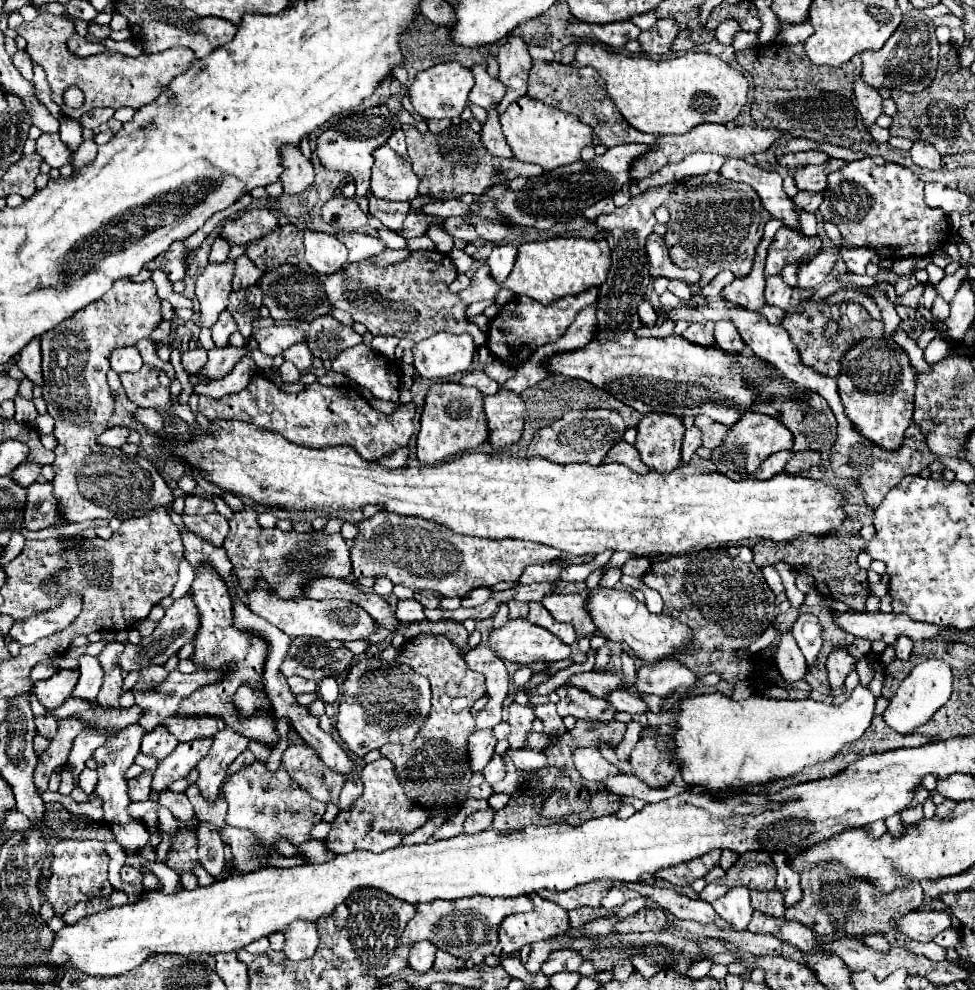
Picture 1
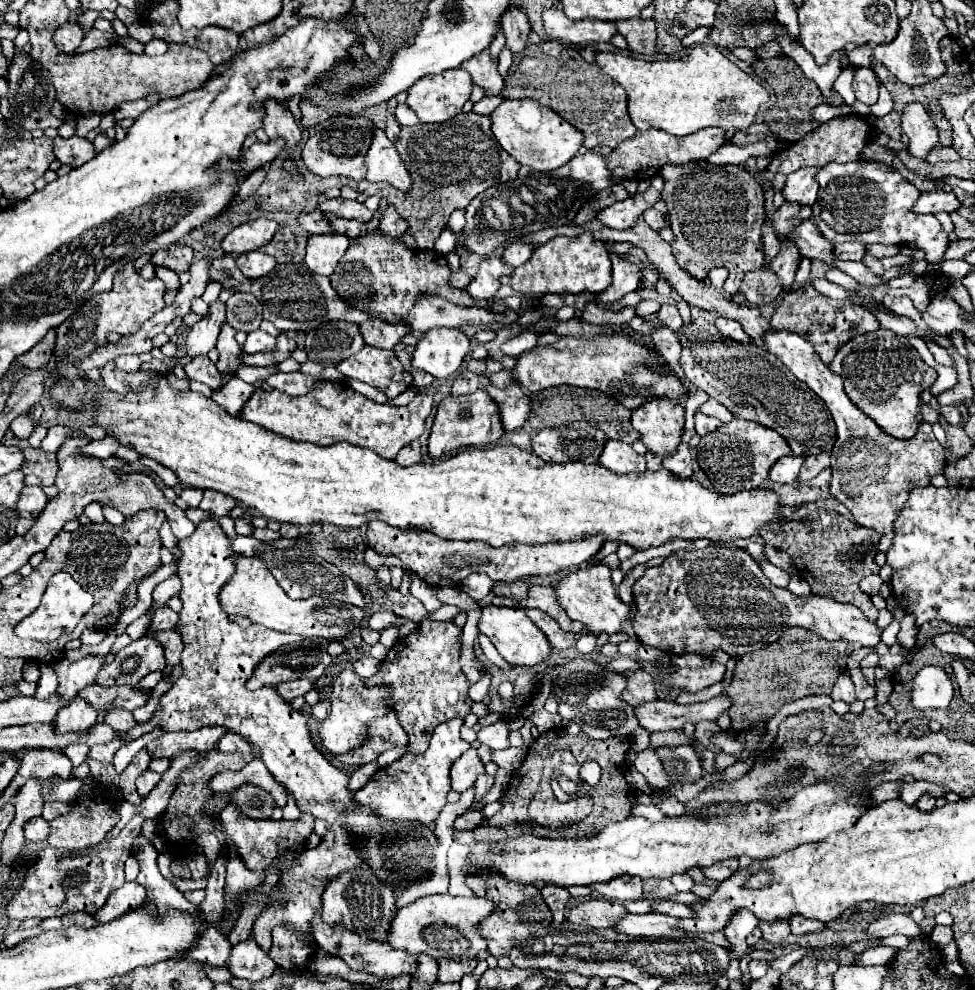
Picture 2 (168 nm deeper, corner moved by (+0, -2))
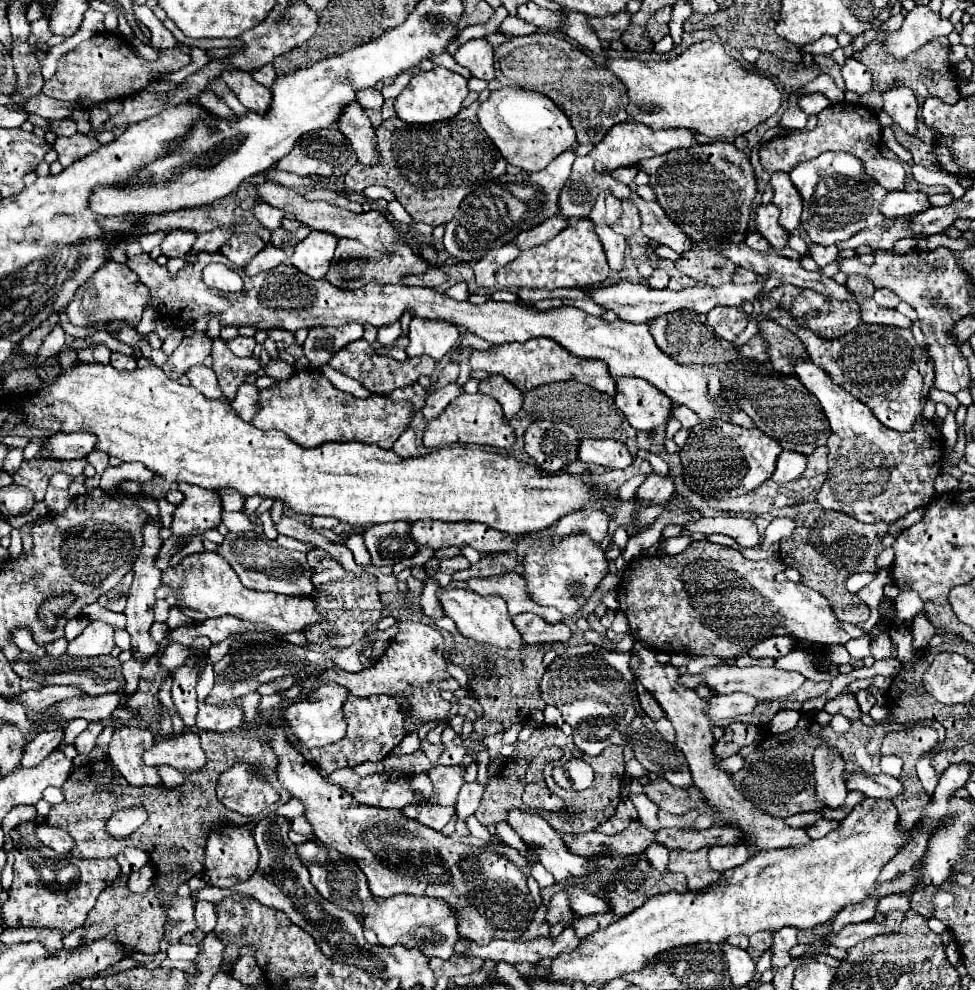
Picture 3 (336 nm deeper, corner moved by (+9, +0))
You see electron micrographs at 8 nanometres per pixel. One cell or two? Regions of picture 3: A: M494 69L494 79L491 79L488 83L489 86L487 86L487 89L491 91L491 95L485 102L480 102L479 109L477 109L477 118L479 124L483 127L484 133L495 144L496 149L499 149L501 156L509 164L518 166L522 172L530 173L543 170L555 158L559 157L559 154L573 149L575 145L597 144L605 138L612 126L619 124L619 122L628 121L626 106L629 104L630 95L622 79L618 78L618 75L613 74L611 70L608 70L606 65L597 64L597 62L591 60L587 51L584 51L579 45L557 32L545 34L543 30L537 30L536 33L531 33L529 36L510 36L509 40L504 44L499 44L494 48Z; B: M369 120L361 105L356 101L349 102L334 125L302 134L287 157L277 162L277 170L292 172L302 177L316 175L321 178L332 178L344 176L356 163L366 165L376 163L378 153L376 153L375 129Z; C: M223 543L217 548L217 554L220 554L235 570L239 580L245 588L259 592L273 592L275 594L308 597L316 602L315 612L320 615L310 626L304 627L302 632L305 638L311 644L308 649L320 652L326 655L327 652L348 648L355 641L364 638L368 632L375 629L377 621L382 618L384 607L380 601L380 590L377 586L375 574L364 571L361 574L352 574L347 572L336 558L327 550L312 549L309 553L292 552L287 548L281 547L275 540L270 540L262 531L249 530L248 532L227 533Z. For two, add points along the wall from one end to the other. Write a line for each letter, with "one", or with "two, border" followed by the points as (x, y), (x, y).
A: two, border (491, 91), (499, 87), (517, 86), (546, 94), (568, 118), (575, 132), (577, 144)
B: two, border (334, 124), (348, 141), (358, 162)
C: two, border (306, 554), (307, 568), (311, 572), (310, 582), (314, 587), (310, 595)

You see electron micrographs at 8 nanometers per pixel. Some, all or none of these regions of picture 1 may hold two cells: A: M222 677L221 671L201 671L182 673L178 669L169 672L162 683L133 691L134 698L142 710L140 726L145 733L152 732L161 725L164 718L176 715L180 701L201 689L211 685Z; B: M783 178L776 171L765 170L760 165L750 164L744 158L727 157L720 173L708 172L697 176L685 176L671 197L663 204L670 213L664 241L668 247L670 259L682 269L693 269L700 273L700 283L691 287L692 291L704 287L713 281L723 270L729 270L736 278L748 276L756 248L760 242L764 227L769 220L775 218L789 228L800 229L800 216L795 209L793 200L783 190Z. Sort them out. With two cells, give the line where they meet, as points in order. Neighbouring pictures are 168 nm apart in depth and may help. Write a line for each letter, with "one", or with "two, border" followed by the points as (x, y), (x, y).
A: one
B: two, border (718, 173), (730, 180), (748, 184), (757, 193), (761, 205), (772, 218)

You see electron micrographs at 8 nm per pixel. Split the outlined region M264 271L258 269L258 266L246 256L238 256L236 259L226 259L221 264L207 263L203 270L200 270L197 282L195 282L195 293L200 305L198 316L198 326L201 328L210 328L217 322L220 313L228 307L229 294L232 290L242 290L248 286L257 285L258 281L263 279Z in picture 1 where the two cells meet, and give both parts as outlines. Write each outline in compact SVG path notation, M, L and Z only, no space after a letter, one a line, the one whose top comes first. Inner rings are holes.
M238 256L234 262L234 277L232 280L233 290L242 290L248 286L257 285L258 281L263 279L264 271L258 269L258 266L246 256Z
M226 259L221 264L207 263L199 275L195 282L200 305L197 323L201 328L210 328L228 307L228 295L233 290L234 262Z

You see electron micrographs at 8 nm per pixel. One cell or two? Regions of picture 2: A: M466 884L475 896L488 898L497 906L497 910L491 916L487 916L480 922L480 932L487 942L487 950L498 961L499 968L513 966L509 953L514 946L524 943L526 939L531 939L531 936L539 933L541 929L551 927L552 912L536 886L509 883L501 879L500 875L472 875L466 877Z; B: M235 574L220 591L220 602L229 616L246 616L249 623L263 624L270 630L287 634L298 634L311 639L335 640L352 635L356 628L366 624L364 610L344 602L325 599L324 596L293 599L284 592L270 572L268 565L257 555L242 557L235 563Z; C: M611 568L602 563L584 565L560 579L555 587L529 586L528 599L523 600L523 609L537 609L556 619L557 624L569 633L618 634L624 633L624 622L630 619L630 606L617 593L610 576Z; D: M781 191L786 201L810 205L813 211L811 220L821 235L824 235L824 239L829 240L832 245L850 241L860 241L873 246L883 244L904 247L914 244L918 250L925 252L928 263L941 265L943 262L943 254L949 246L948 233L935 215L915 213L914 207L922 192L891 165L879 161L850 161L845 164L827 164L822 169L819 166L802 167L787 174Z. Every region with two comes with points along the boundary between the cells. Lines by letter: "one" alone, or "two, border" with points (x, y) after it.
A: one
B: one
C: two, border (555, 587), (555, 594), (559, 605), (568, 615), (579, 621), (586, 631)
D: two, border (821, 169), (814, 176), (818, 184), (818, 191), (815, 201), (810, 206)

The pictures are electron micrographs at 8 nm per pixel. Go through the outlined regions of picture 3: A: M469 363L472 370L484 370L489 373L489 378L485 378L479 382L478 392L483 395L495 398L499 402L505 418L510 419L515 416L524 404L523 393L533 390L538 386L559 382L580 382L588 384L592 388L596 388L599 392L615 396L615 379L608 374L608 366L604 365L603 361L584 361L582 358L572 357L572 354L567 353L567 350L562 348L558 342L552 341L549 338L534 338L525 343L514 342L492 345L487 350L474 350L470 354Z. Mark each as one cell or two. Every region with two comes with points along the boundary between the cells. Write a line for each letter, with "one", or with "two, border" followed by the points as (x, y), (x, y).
A: two, border (490, 375), (492, 373), (499, 373), (506, 377), (522, 393)

